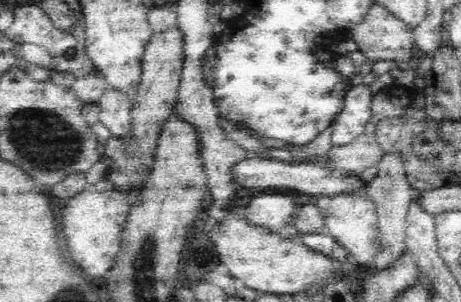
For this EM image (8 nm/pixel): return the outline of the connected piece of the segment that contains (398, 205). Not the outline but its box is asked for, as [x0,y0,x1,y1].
[363,151,413,270]

